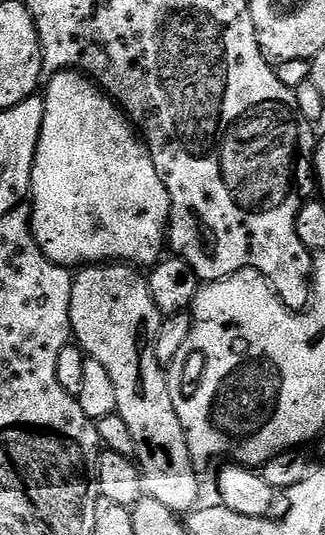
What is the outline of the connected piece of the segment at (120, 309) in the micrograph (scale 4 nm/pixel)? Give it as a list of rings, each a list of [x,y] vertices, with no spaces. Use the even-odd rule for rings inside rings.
[[[113,261],[111,263],[101,263],[99,265],[88,265],[83,269],[75,272],[72,281],[72,296],[70,297],[70,325],[72,326],[72,334],[75,342],[87,358],[98,361],[110,373],[110,381],[114,381],[114,393],[118,396],[118,405],[116,406],[116,414],[122,417],[122,421],[126,421],[127,427],[130,429],[130,437],[134,437],[134,449],[136,450],[134,459],[140,468],[141,476],[144,480],[144,491],[151,498],[162,501],[162,505],[166,505],[166,509],[177,513],[187,513],[201,502],[200,499],[200,479],[196,476],[197,468],[192,462],[192,454],[188,448],[188,442],[184,436],[182,429],[182,421],[178,421],[178,413],[174,409],[174,401],[172,400],[172,383],[170,379],[164,376],[166,371],[165,364],[158,361],[156,356],[156,338],[158,337],[158,329],[162,322],[162,314],[151,297],[151,291],[148,288],[148,280],[142,274],[139,275],[135,266]]]

